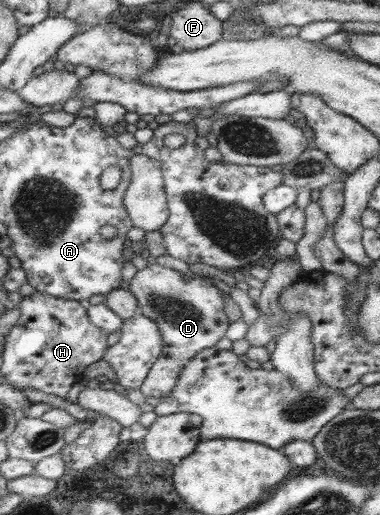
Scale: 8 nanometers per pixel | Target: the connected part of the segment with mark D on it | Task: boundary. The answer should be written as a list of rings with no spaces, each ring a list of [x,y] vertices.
[[[147,264],[128,281],[127,289],[136,297],[138,313],[155,321],[161,333],[161,353],[155,358],[139,391],[144,397],[162,397],[171,392],[179,371],[202,349],[213,347],[230,324],[223,312],[223,294],[198,275],[187,277],[159,264]]]

